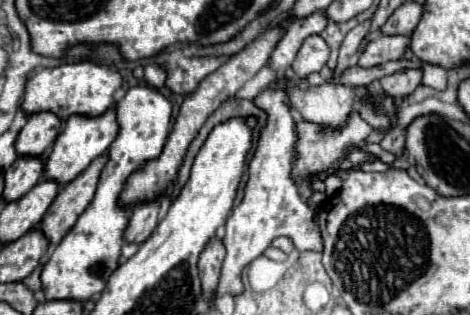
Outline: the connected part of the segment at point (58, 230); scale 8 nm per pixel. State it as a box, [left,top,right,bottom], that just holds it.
[39,154,109,246]

